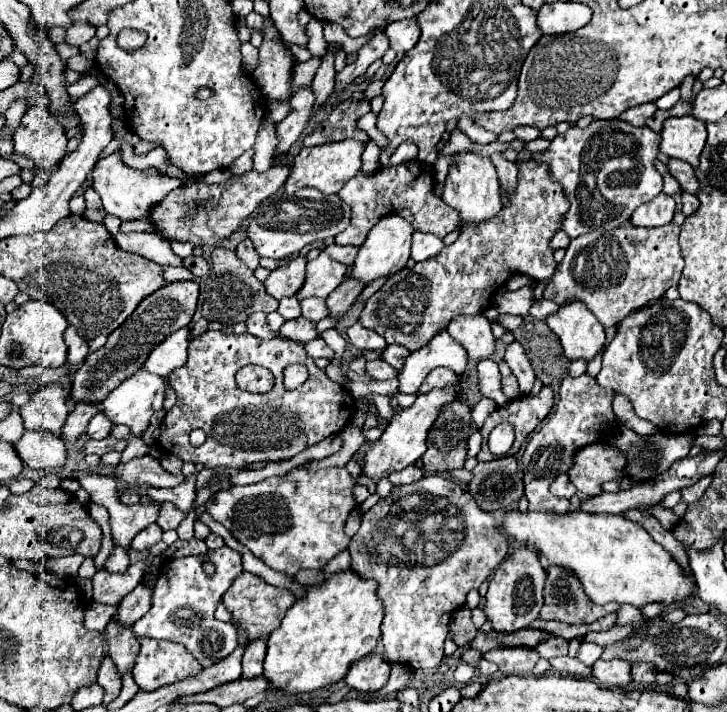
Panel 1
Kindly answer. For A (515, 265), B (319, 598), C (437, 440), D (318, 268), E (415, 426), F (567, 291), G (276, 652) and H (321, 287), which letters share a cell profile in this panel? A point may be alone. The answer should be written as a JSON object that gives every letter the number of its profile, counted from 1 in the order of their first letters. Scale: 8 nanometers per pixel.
{"A":1,"B":2,"C":3,"D":4,"E":5,"F":6,"G":2,"H":4}

